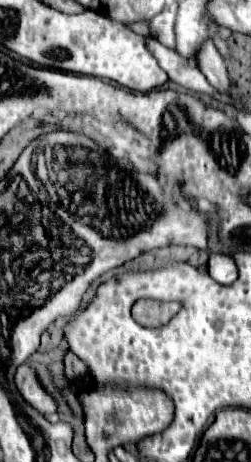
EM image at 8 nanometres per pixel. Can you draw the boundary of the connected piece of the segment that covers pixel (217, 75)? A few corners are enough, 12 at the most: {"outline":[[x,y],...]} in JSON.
{"outline":[[211,41],[197,53],[197,67],[211,87],[229,95],[231,77]]}

